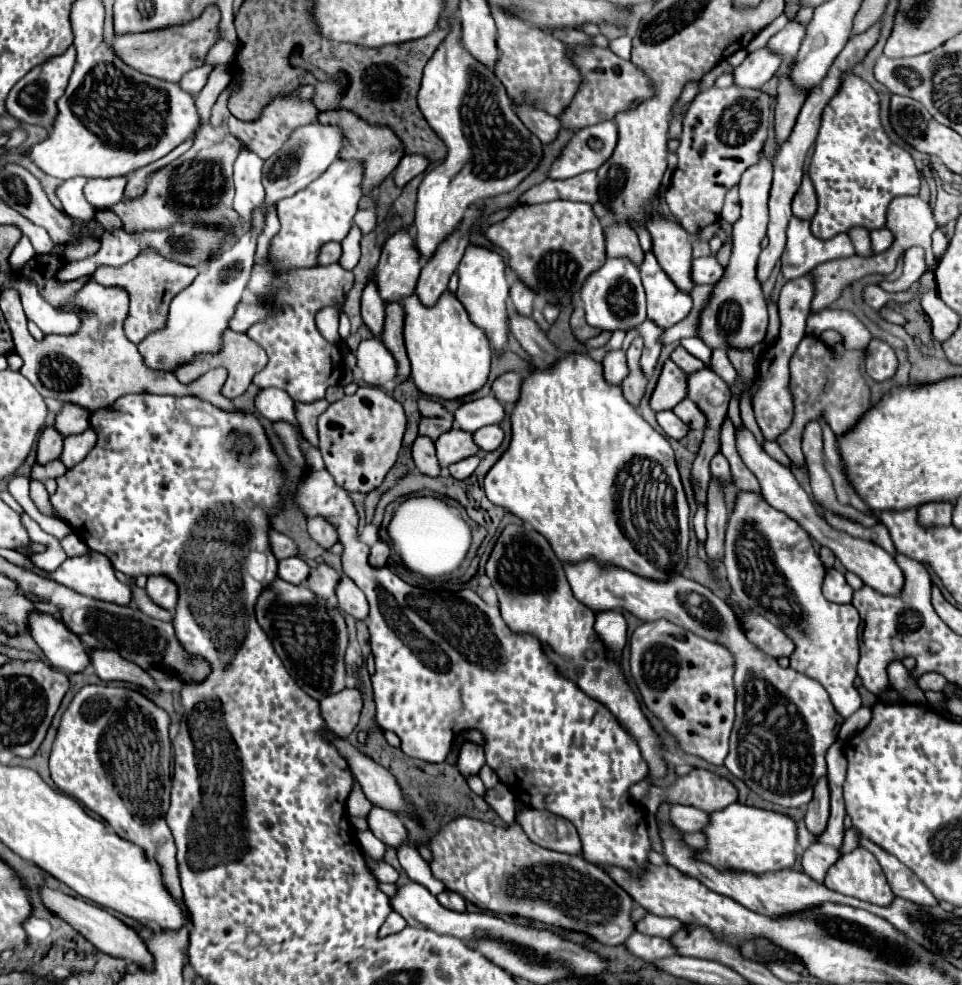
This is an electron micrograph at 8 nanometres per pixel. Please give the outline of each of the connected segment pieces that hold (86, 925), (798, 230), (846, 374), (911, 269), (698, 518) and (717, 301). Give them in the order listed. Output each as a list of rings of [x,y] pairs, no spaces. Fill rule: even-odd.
[[[43,886],[39,892],[41,892],[43,906],[51,914],[55,914],[57,918],[69,922],[69,926],[73,926],[79,934],[83,934],[97,950],[101,950],[109,956],[115,956],[115,958],[125,958],[125,960],[133,962],[135,966],[143,966],[143,968],[153,966],[153,958],[151,958],[145,942],[141,940],[141,936],[135,930],[131,930],[129,926],[125,926],[119,918],[111,916],[107,910],[103,910],[99,906],[93,906],[93,904],[87,904],[81,898],[73,898],[69,894],[63,894],[63,892],[47,888],[47,886]]]
[[[791,218],[787,226],[787,244],[781,256],[781,274],[785,280],[799,278],[811,272],[817,264],[835,258],[853,256],[853,244],[847,234],[837,234],[833,240],[817,240],[811,232],[811,220]]]
[[[805,336],[793,354],[795,362],[791,362],[791,392],[795,398],[795,424],[789,426],[777,440],[781,450],[791,458],[797,468],[805,468],[805,458],[801,452],[801,436],[805,424],[811,420],[825,420],[833,434],[839,438],[849,432],[861,416],[871,408],[871,390],[859,370],[863,352],[861,350],[845,350],[841,356],[823,344],[817,336]]]
[[[915,246],[915,248],[909,248],[903,256],[903,274],[895,280],[895,282],[881,282],[881,288],[883,290],[901,290],[901,288],[907,288],[911,286],[915,280],[919,280],[923,276],[923,272],[927,270],[925,266],[925,256],[923,256],[923,248]]]
[[[699,504],[699,508],[697,508],[697,514],[695,514],[695,518],[693,518],[693,526],[695,526],[695,534],[697,534],[697,540],[699,540],[699,544],[705,544],[707,530],[705,530],[705,512],[703,512],[701,504]]]
[[[761,158],[759,164],[751,166],[739,184],[741,196],[741,220],[733,224],[733,244],[729,264],[725,268],[723,278],[715,284],[713,296],[701,312],[701,324],[697,324],[701,332],[701,340],[713,348],[753,348],[765,338],[767,332],[767,302],[761,290],[761,284],[755,278],[755,264],[761,252],[761,240],[765,238],[767,224],[769,224],[769,190],[771,190],[771,176],[773,166],[767,158]]]

